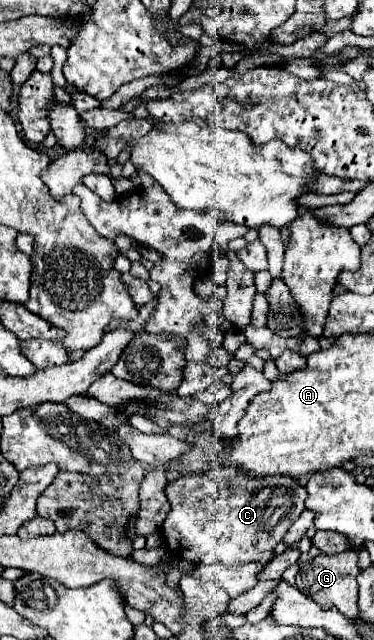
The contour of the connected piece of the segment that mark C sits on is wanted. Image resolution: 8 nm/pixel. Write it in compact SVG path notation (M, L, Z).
M179 478L165 488L167 498L171 500L171 512L167 514L163 522L163 538L167 544L167 550L171 556L189 560L193 564L247 564L247 562L257 562L257 564L267 564L273 558L275 546L283 540L287 530L293 526L293 522L299 518L299 514L305 510L305 488L297 482L291 480L291 486L287 488L257 488L241 494L229 494L229 496L219 496L219 498L197 498L189 494L189 478Z

